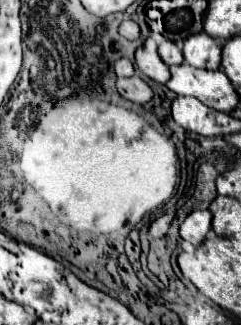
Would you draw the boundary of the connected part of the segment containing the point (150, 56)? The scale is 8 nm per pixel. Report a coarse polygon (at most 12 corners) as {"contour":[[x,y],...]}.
{"contour":[[147,38],[135,54],[137,68],[151,80],[167,84],[169,68]]}

